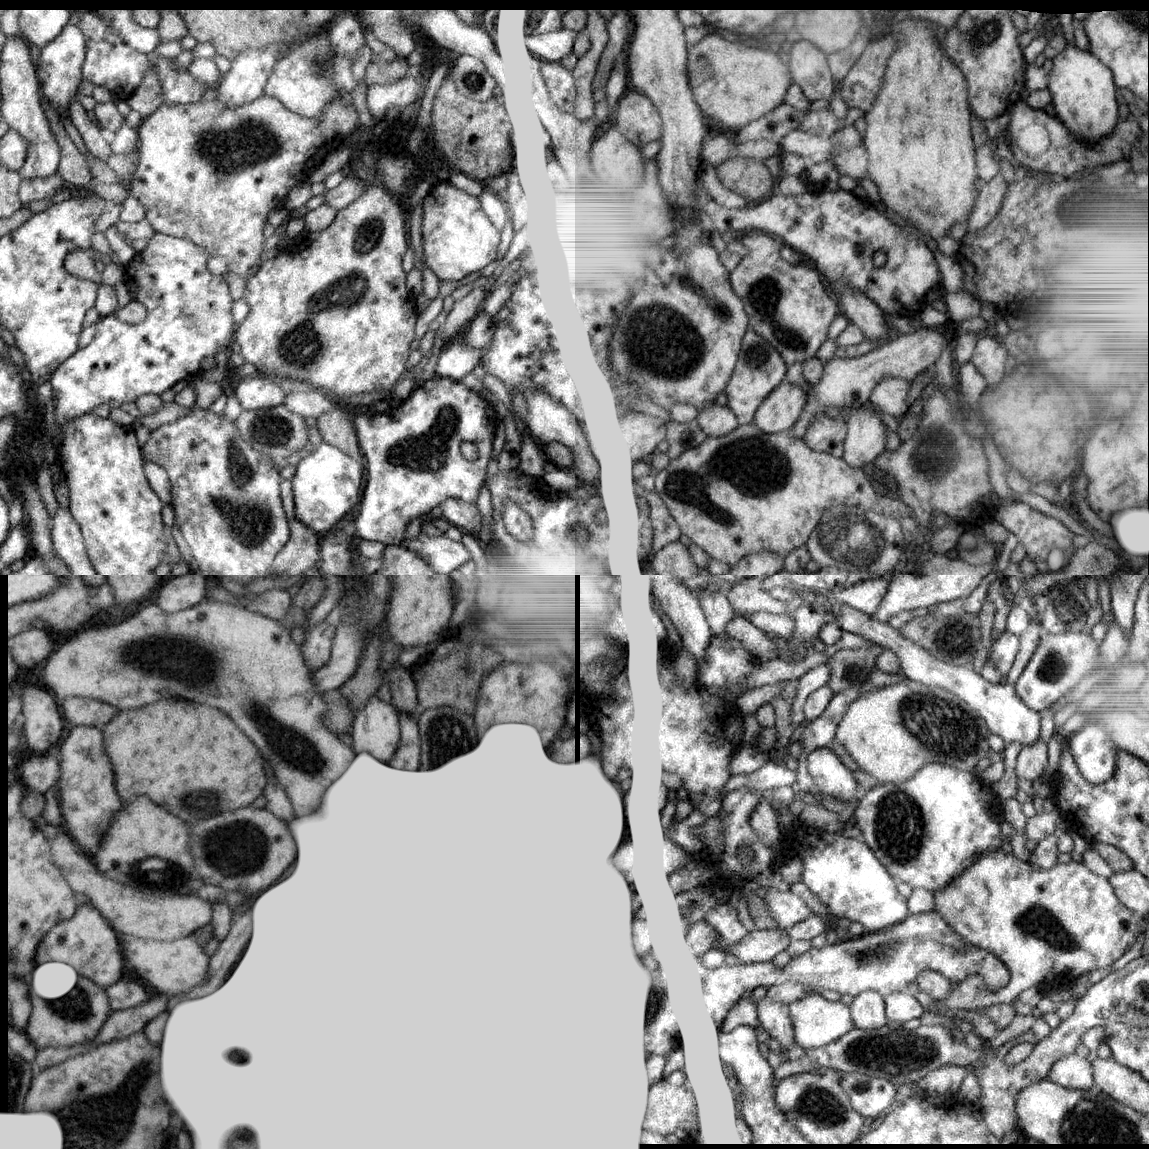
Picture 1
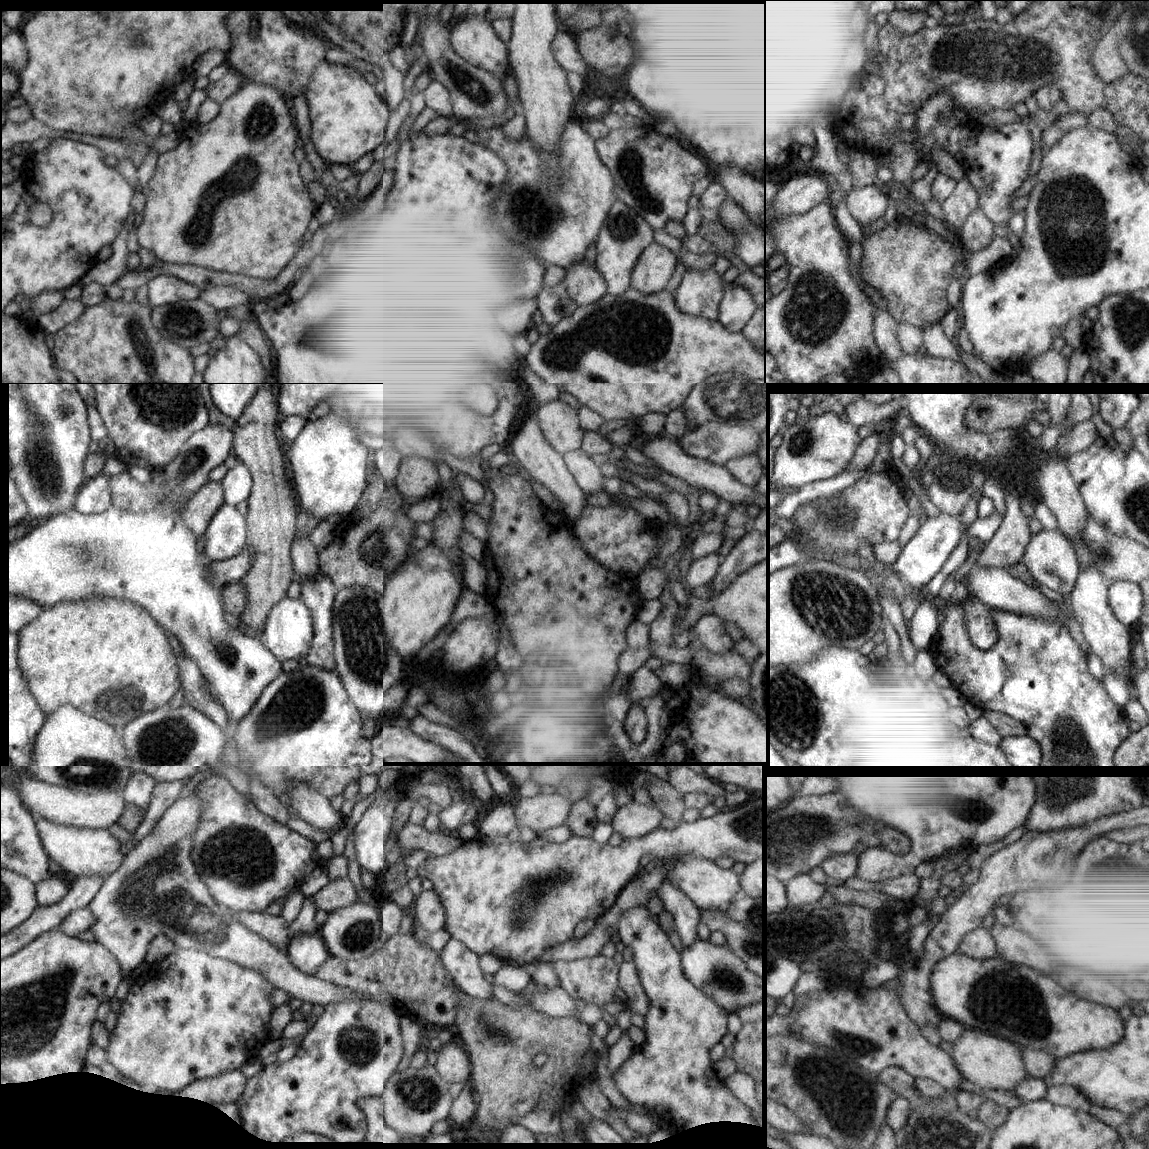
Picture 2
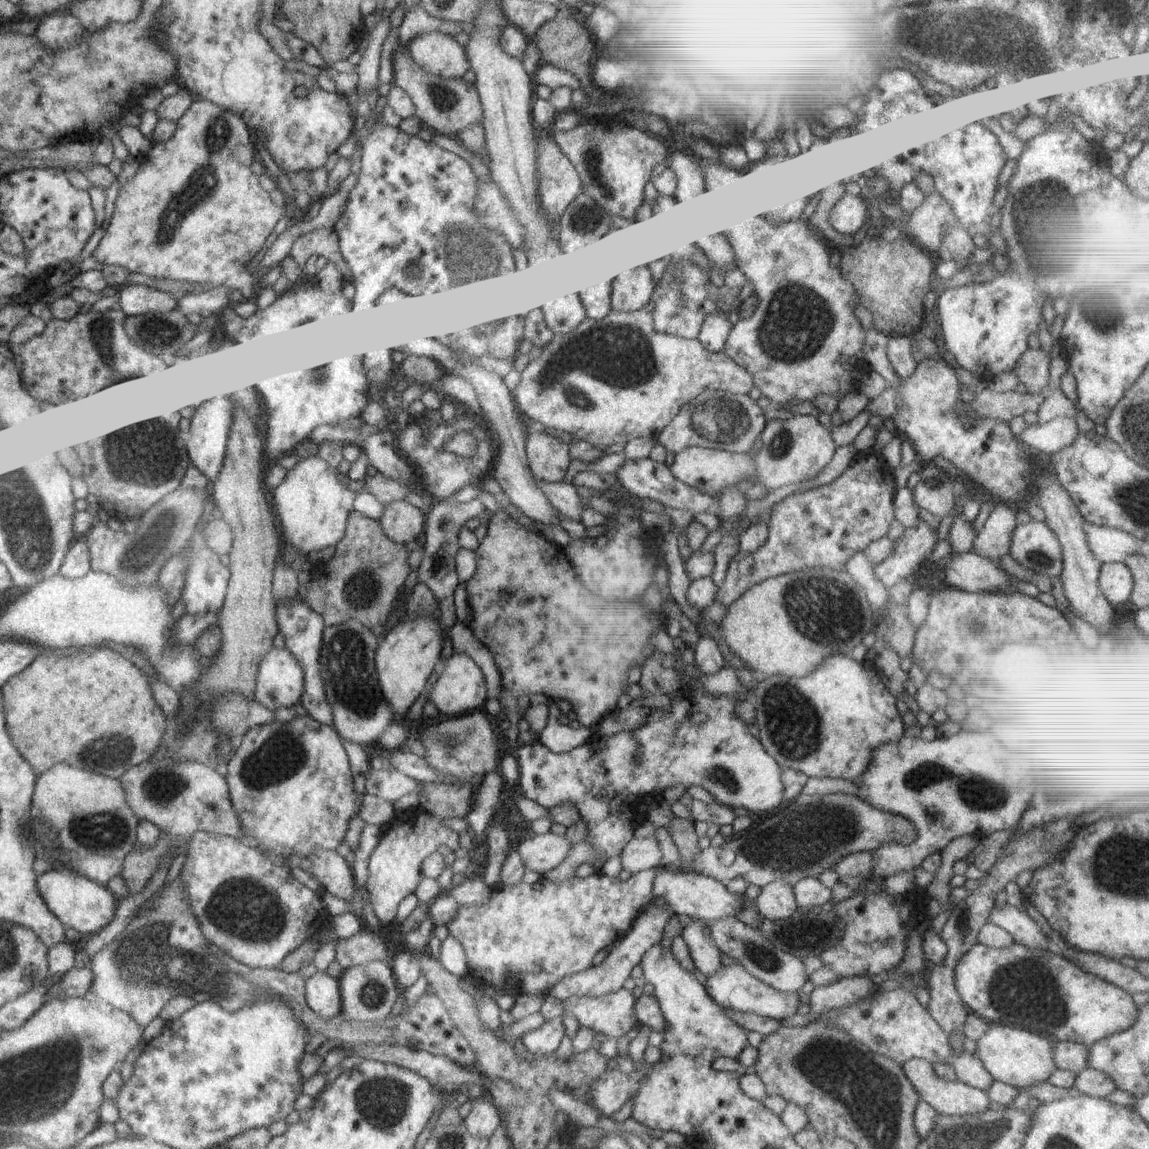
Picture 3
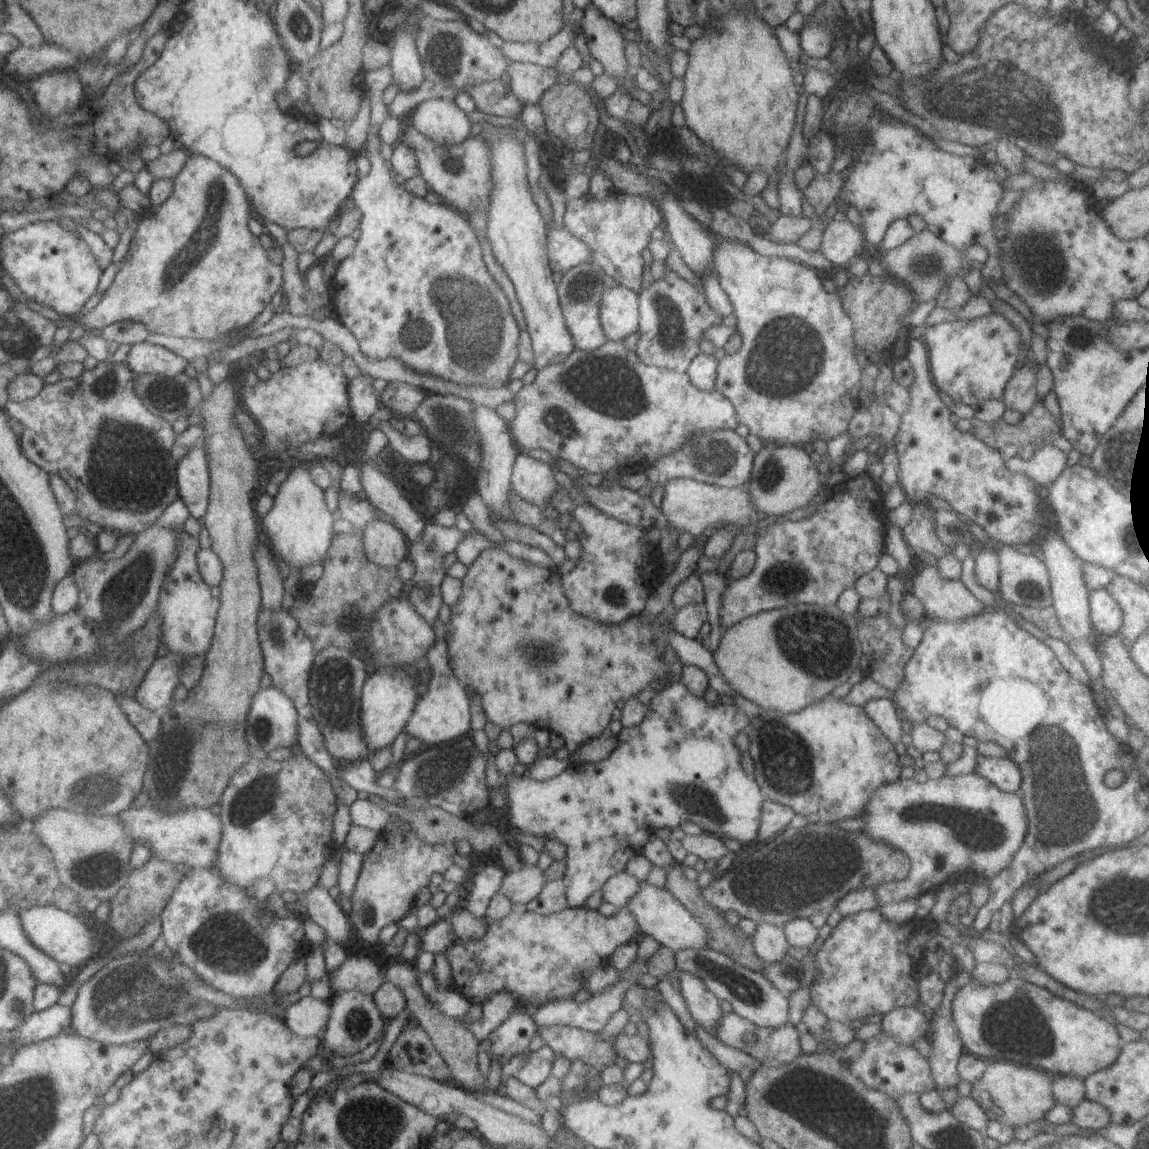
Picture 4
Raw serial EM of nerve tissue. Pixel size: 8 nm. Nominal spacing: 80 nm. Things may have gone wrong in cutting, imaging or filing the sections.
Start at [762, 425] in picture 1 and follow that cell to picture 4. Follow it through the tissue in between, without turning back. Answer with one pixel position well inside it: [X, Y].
[621, 308]

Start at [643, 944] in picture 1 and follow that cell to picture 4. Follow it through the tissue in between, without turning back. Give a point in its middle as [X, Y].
[522, 887]

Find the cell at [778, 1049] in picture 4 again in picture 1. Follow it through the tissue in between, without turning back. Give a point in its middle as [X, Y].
[818, 1105]

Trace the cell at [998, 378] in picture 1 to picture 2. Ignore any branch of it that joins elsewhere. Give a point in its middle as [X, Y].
[867, 205]

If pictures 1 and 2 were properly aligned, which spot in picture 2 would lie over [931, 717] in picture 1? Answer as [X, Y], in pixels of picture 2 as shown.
[819, 596]

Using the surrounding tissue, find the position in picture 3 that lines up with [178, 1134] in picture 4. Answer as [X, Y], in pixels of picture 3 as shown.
[191, 1103]

